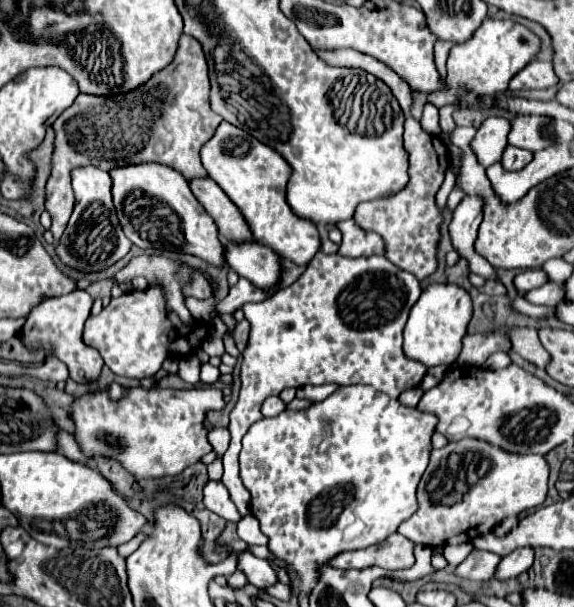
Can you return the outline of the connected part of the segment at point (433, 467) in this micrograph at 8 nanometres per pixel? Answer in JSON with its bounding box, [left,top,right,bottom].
[399,438,549,548]

